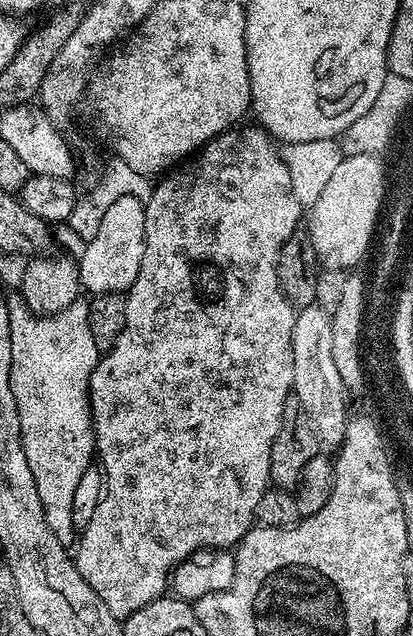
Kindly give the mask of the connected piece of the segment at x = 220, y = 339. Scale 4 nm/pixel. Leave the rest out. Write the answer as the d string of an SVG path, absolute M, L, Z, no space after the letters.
M233 127L229 129L227 133L220 133L213 141L208 142L203 149L199 150L198 156L195 159L187 162L187 165L189 164L188 169L181 168L179 171L176 171L181 171L181 173L173 172L171 175L168 175L173 175L173 177L165 176L163 178L165 181L162 182L149 197L146 197L144 201L144 214L146 215L146 251L142 255L142 267L138 267L138 279L134 279L134 283L129 287L126 294L126 327L122 327L122 335L118 335L114 347L107 350L107 352L101 356L100 361L96 364L94 371L90 375L88 402L92 408L92 433L96 436L95 452L98 454L98 465L104 476L104 494L101 501L98 503L97 510L94 511L93 519L90 520L89 525L79 534L78 544L74 549L74 560L76 562L76 570L82 575L82 579L86 579L86 583L90 583L90 587L94 587L94 595L98 595L98 599L102 599L102 603L106 603L106 607L110 607L112 614L121 619L134 615L134 611L138 611L138 607L146 607L146 603L150 603L154 599L165 596L166 590L170 585L173 569L181 565L191 553L196 553L200 549L231 550L233 547L239 545L241 539L248 534L249 529L253 528L256 519L258 499L262 499L262 495L270 488L270 482L272 480L272 476L270 475L270 451L274 447L274 439L280 430L282 415L286 407L286 399L292 393L292 380L294 379L292 332L294 331L294 323L296 322L297 314L297 310L286 299L286 295L278 283L276 257L282 251L286 239L290 239L290 235L297 232L299 225L296 224L298 224L299 221L301 224L302 221L302 213L300 217L302 206L299 199L292 194L292 180L290 179L288 164L285 163L277 142L269 137L267 131L264 129L259 127L253 127L253 129L244 128L245 127Z

